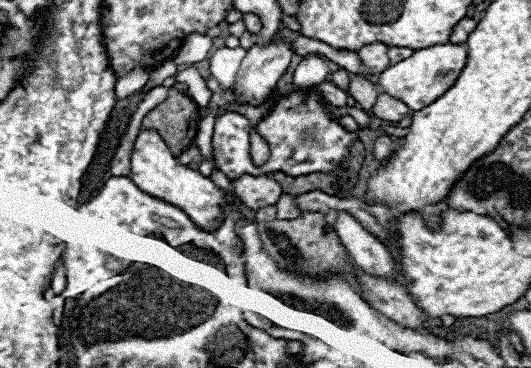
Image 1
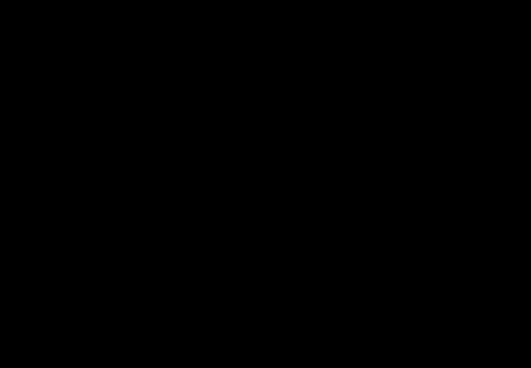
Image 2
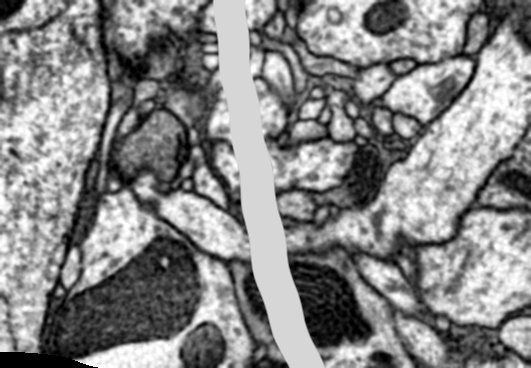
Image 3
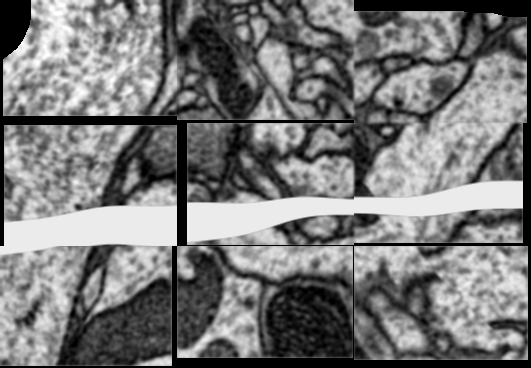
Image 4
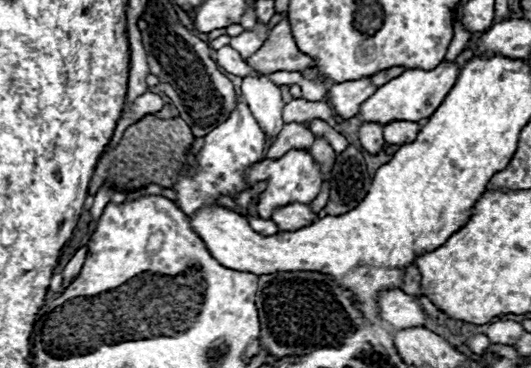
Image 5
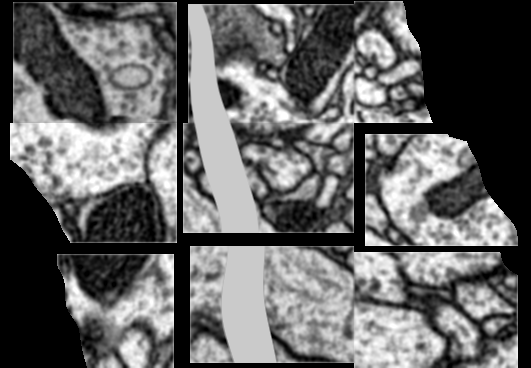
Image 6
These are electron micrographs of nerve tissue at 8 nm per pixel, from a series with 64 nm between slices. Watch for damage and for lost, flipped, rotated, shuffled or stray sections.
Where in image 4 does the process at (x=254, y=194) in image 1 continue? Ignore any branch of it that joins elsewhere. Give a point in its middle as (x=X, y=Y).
(x=321, y=225)

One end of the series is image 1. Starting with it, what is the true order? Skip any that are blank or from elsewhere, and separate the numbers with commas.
1, 3, 4, 5, 6

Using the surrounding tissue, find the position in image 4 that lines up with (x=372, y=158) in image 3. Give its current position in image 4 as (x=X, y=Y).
(x=358, y=142)

